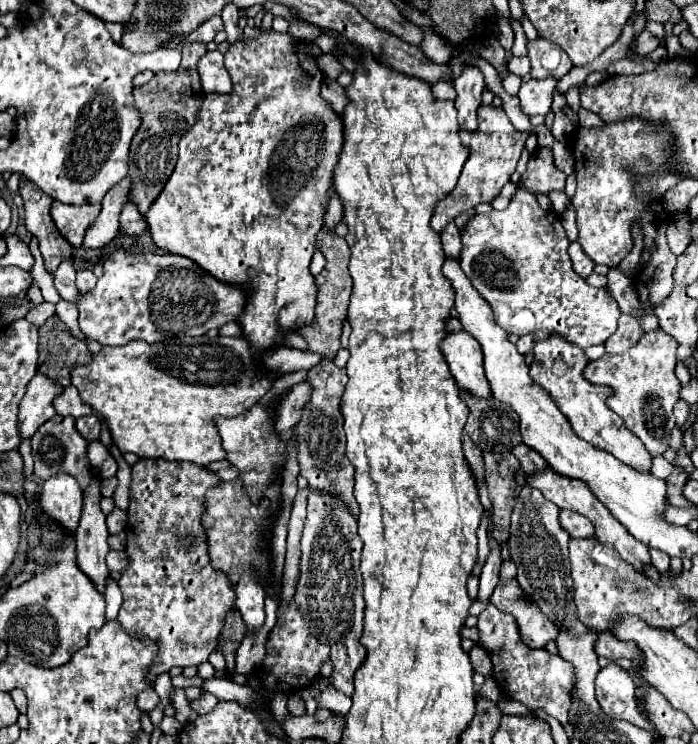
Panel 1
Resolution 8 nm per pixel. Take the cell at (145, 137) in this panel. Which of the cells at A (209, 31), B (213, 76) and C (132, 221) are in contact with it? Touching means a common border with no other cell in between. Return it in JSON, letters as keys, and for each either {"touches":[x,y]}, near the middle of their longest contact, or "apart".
{"A":{"touches":[197,40]},"B":{"touches":[198,71]},"C":{"touches":[137,208]}}

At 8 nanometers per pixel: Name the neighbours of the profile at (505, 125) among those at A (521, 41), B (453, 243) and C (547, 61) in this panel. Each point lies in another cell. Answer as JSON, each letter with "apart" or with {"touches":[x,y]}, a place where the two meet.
{"A":"apart","B":{"touches":[444,226]},"C":"apart"}

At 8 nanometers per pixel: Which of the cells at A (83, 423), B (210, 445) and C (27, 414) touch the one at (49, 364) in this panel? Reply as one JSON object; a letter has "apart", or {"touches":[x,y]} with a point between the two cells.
{"A":"apart","B":{"touches":[76,365]},"C":{"touches":[50,380]}}

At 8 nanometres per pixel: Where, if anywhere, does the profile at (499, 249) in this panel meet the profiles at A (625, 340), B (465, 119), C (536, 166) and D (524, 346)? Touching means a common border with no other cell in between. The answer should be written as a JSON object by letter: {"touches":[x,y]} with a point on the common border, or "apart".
{"A":{"touches":[615,329]},"B":"apart","C":{"touches":[527,192]},"D":{"touches":[534,331]}}

